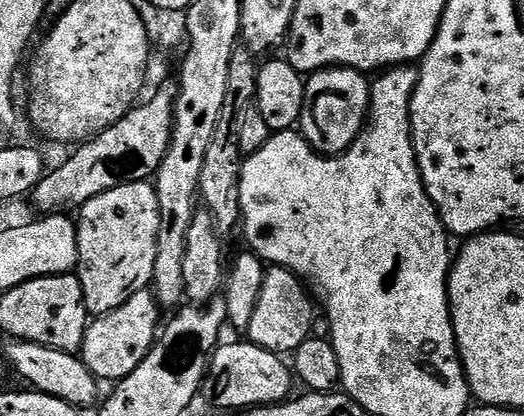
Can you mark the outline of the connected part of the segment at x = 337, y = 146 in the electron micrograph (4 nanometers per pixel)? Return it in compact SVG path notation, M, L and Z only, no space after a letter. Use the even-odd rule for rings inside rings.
M322 68L307 77L298 131L315 152L326 156L338 156L360 137L360 131L366 123L370 101L372 101L372 90L369 77L365 73L356 68Z

